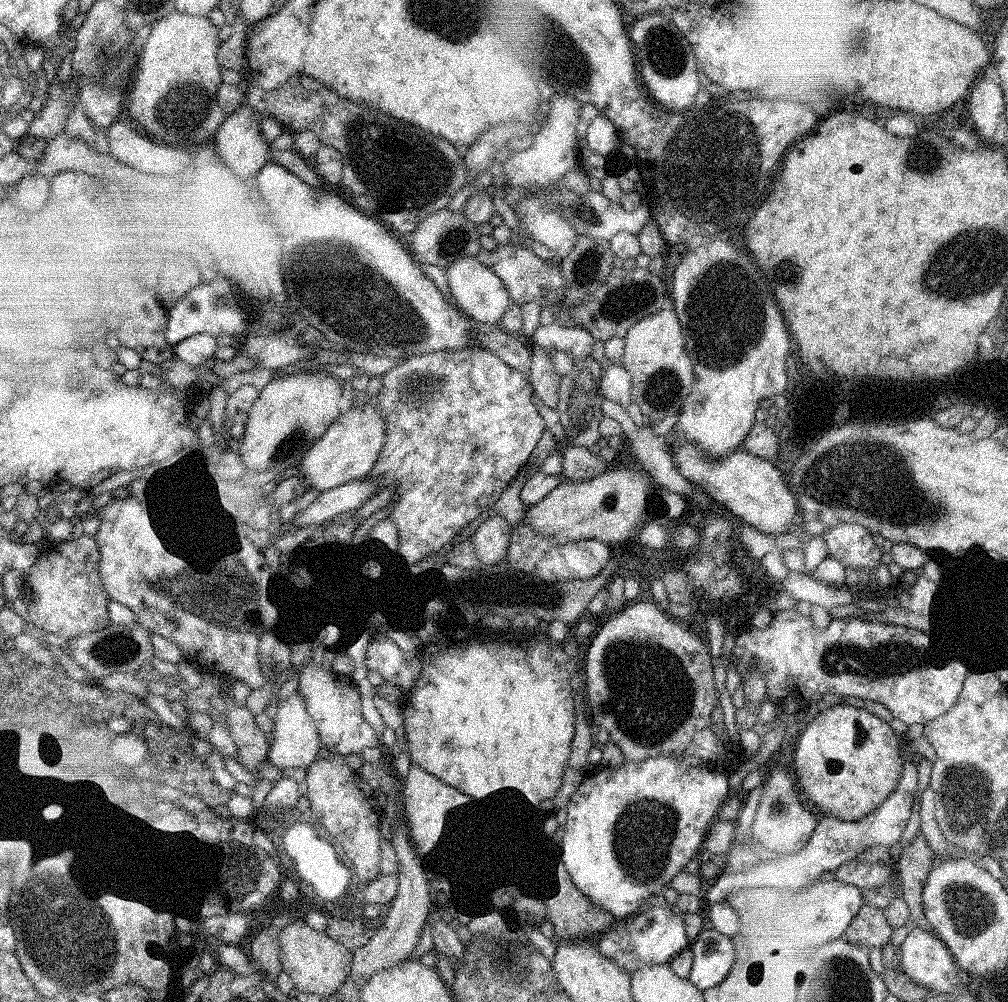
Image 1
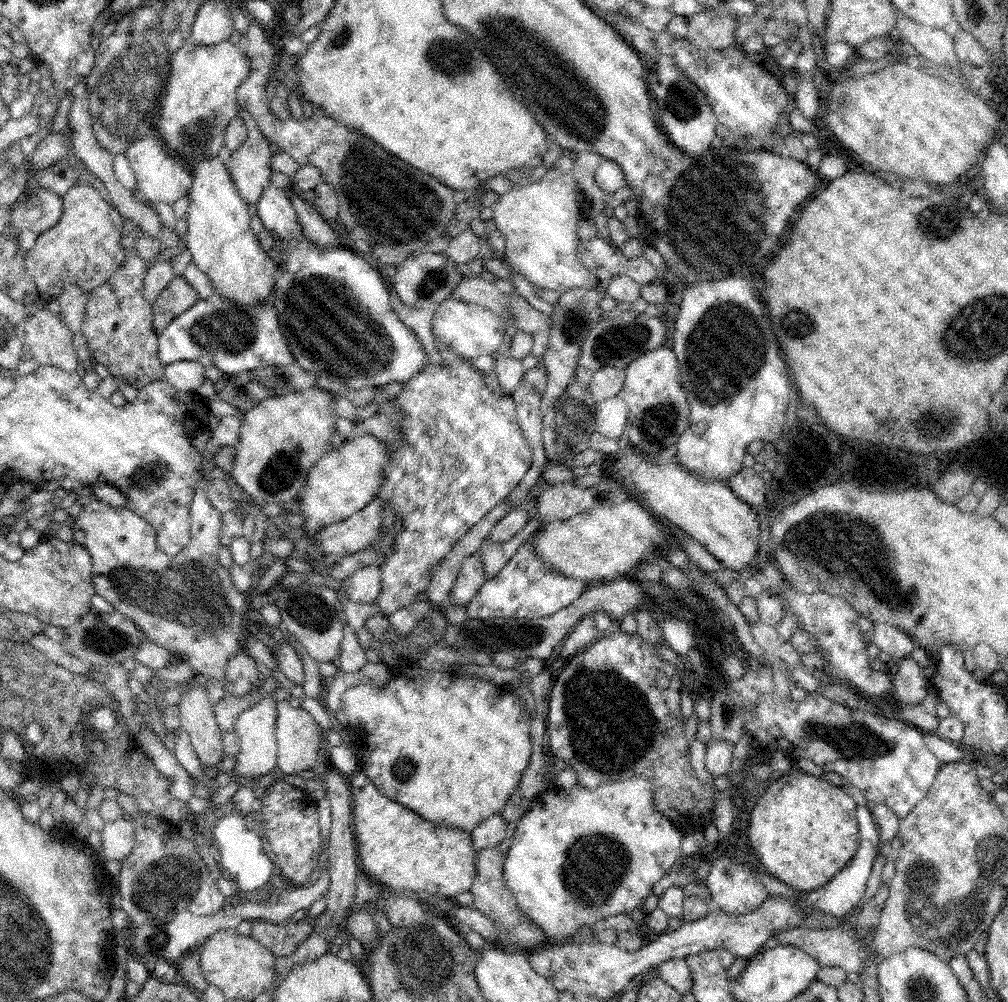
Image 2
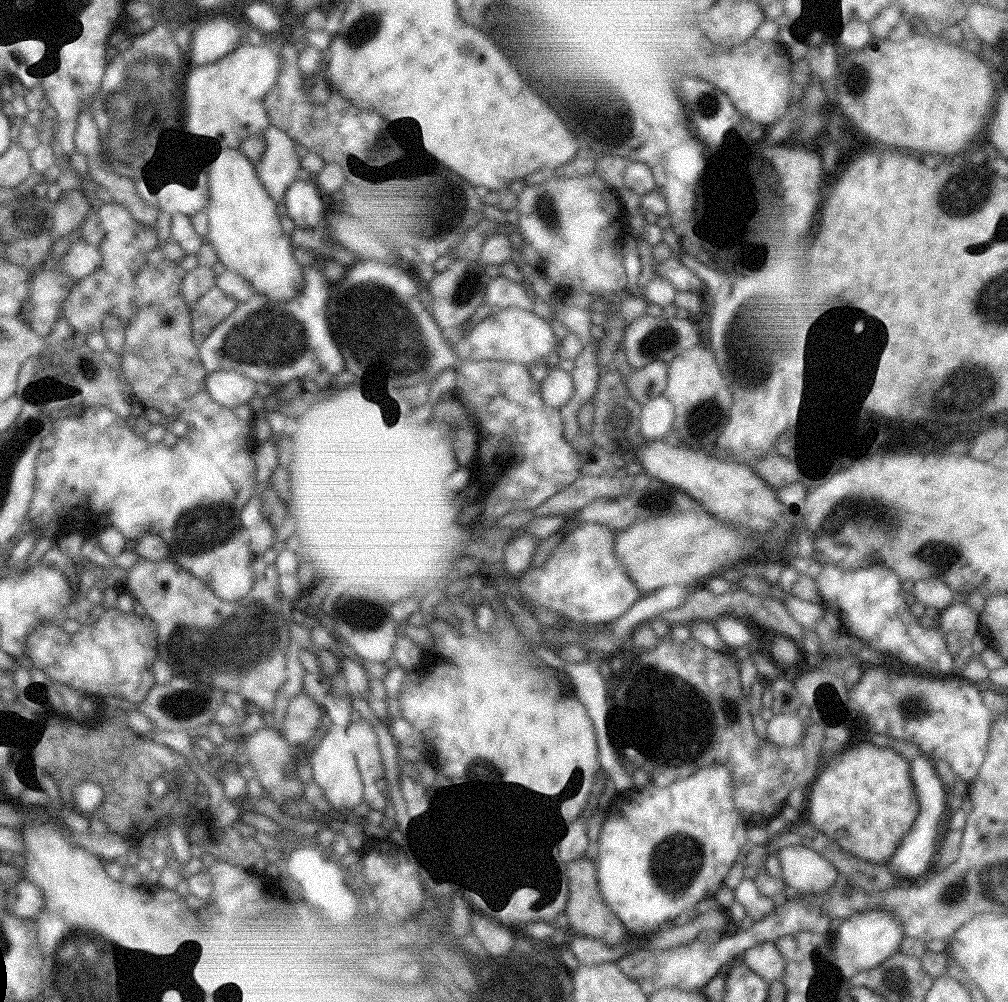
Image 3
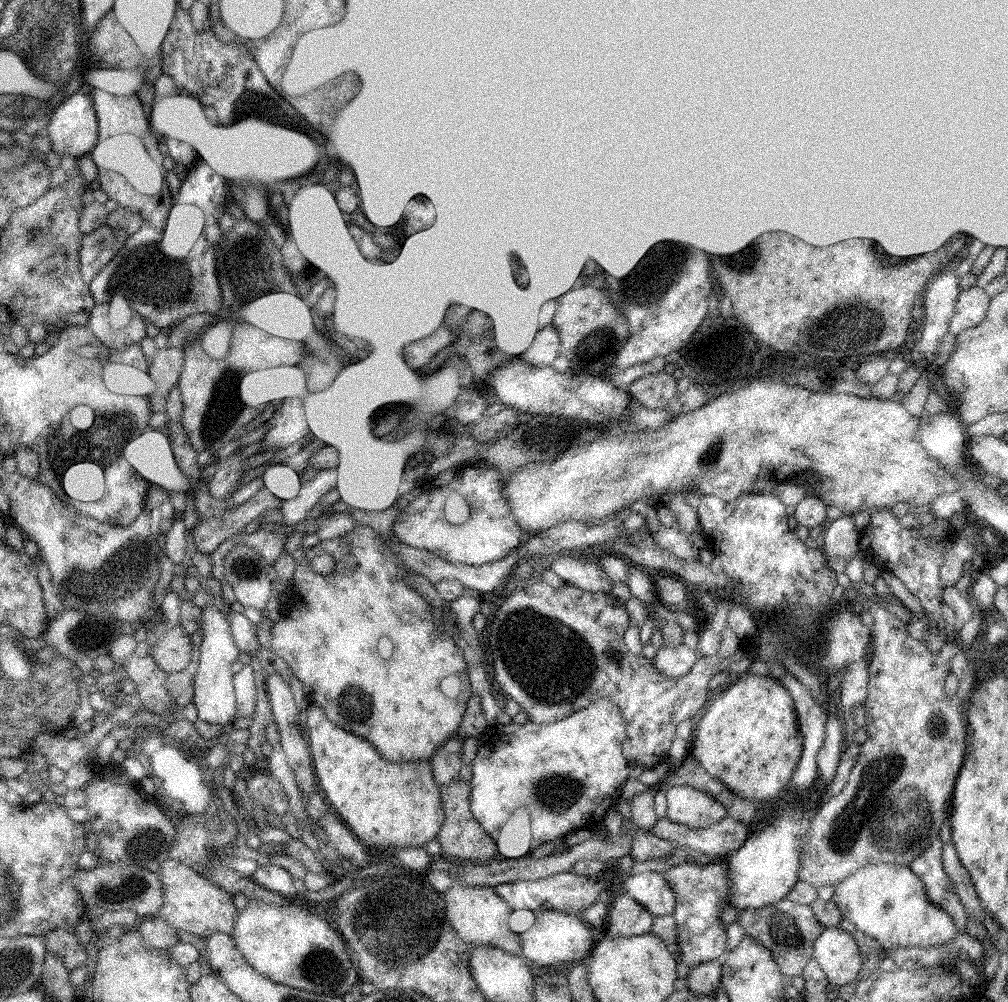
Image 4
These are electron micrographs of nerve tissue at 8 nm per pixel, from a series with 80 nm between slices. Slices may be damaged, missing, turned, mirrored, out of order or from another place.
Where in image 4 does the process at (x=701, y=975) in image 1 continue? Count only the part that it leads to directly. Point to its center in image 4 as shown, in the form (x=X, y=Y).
(x=628, y=918)

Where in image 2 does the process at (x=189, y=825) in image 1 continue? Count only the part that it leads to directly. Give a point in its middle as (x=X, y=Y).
(x=118, y=841)

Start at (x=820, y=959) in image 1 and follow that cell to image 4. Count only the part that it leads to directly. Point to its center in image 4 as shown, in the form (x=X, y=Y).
(x=752, y=980)

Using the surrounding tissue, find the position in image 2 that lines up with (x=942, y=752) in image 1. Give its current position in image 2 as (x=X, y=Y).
(x=904, y=836)

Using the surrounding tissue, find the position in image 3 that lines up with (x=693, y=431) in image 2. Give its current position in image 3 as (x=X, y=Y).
(x=729, y=430)

